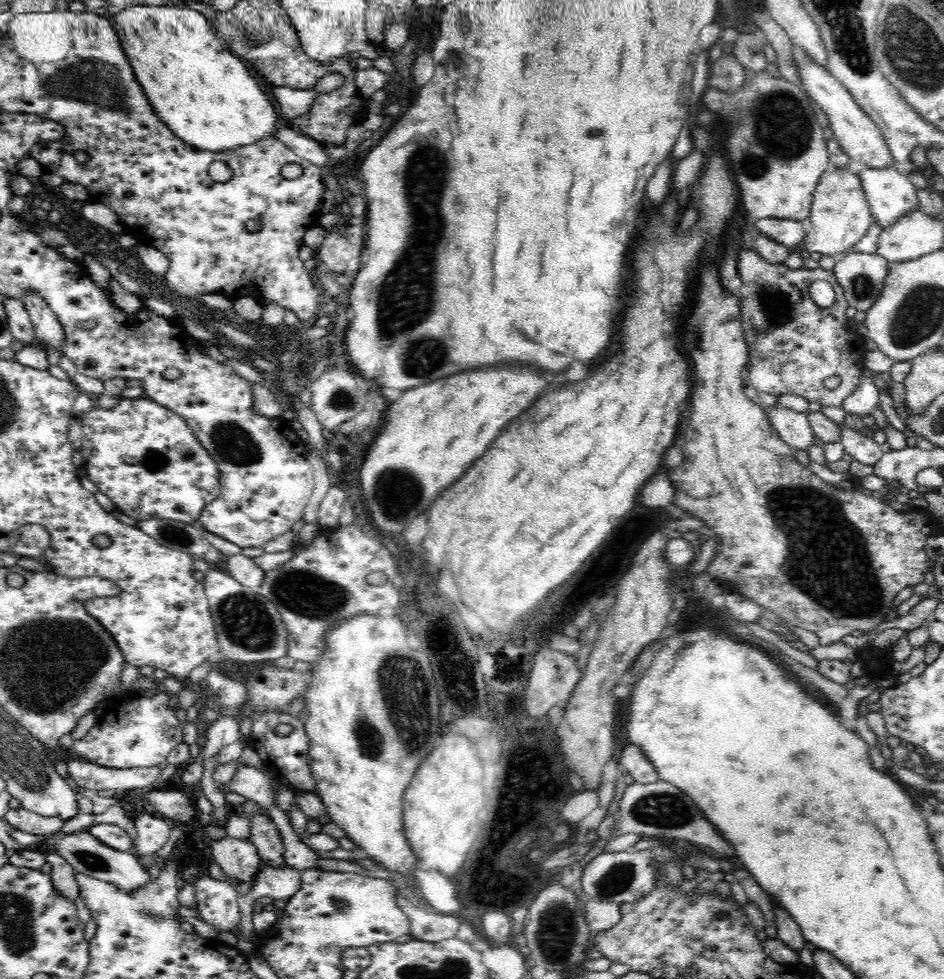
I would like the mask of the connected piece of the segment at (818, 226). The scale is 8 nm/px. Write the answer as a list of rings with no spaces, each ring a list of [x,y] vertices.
[[[831,167],[820,176],[810,213],[810,232],[803,239],[802,246],[813,256],[833,256],[839,258],[850,253],[850,248],[858,244],[858,240],[868,232],[873,224],[872,211],[862,182],[857,174],[848,168]]]

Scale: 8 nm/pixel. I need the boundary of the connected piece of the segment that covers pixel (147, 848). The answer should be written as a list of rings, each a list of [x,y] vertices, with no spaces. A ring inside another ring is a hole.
[[[141,812],[134,818],[134,823],[136,840],[133,846],[137,849],[138,858],[158,852],[170,840],[172,822],[165,816]]]

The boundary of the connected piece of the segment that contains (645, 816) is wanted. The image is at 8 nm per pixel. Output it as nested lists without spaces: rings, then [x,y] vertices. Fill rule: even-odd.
[[[659,780],[650,784],[635,782],[628,785],[618,806],[619,819],[615,822],[614,838],[622,834],[641,834],[660,839],[678,838],[690,841],[694,846],[706,849],[720,858],[733,856],[734,848],[719,835],[696,803],[685,792],[668,782]]]

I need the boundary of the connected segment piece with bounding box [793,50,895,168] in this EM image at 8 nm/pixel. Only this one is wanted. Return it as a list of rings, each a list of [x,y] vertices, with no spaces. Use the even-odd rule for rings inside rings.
[[[798,50],[793,62],[801,78],[801,86],[813,103],[826,113],[834,138],[840,143],[844,152],[854,162],[866,164],[870,168],[888,168],[895,164],[887,142],[877,124],[856,104],[848,89],[835,76],[807,53]]]

